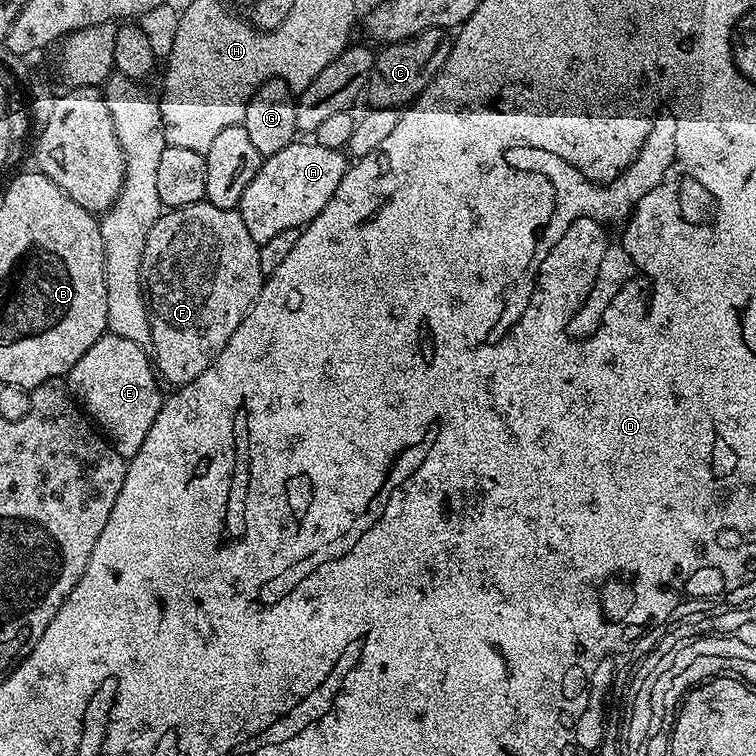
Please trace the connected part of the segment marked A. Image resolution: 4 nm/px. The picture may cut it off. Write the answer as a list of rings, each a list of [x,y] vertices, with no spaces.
[[[293,142],[286,150],[263,157],[260,169],[254,178],[250,178],[250,186],[242,190],[238,211],[256,244],[270,242],[270,238],[282,234],[282,230],[303,229],[315,216],[322,214],[326,202],[334,198],[342,174],[348,169],[349,157],[341,149],[327,148],[315,142],[300,143]]]

